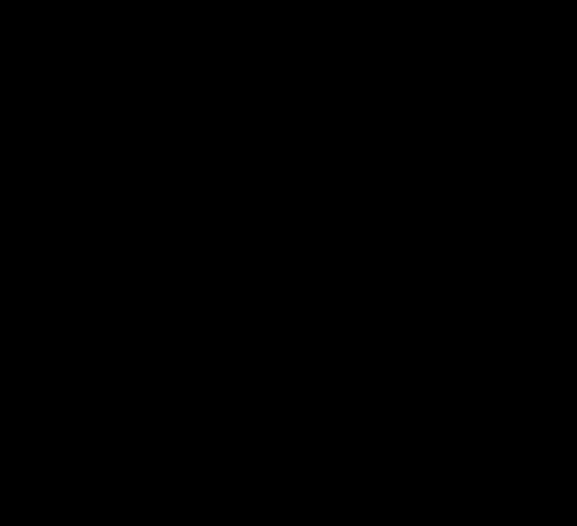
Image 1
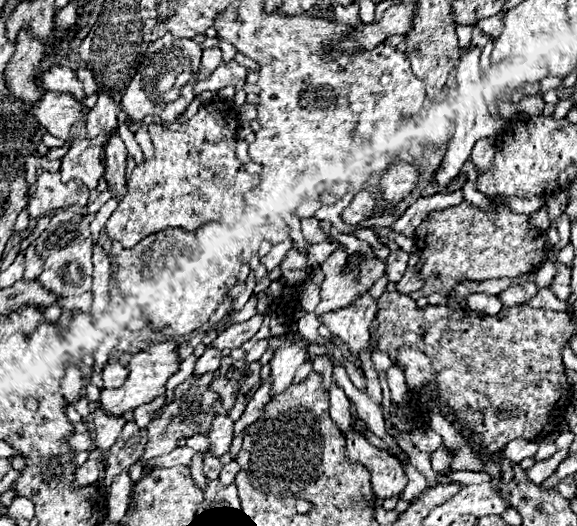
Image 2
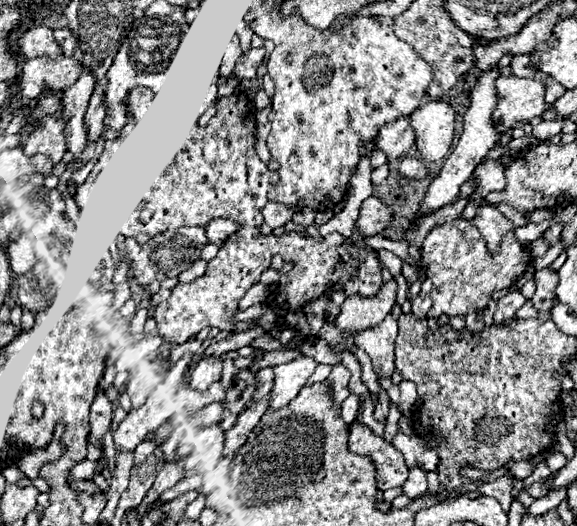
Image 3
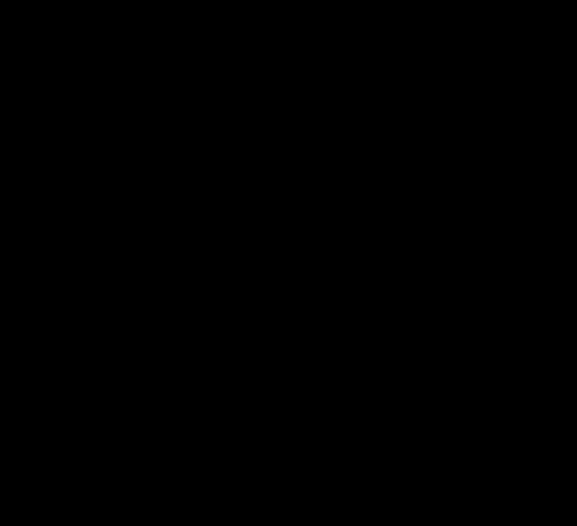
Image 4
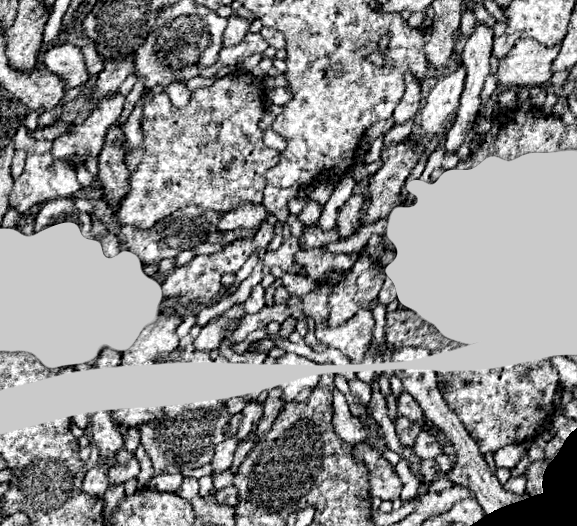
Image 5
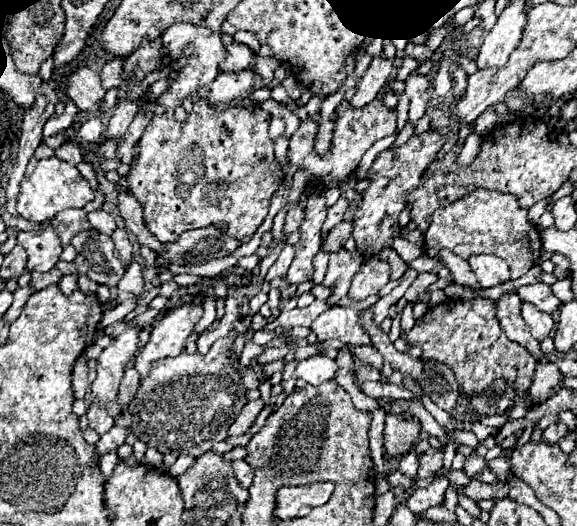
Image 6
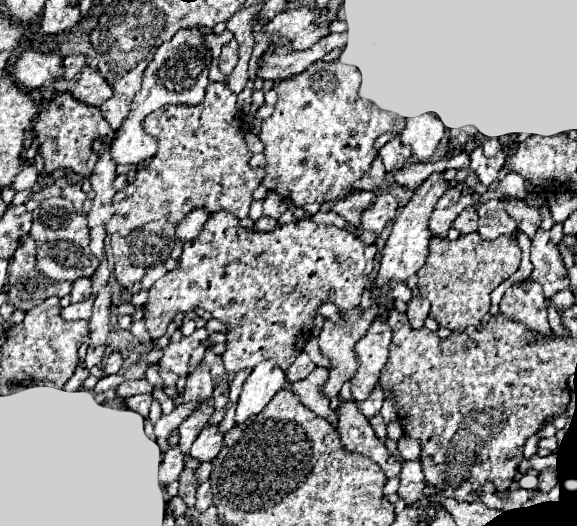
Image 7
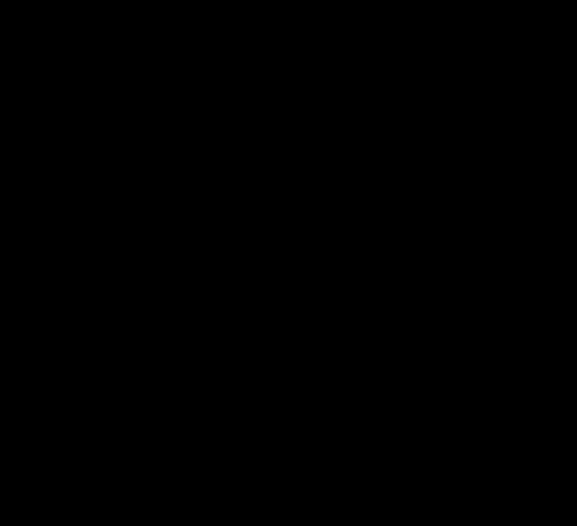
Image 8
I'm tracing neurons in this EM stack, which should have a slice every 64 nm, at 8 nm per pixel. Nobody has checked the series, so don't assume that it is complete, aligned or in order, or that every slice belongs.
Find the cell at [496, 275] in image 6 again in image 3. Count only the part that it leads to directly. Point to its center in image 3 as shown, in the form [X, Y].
[507, 310]

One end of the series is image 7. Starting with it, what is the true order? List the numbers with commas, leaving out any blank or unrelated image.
7, 3, 2, 5, 6

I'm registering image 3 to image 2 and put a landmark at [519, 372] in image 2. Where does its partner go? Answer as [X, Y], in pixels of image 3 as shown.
[507, 385]

